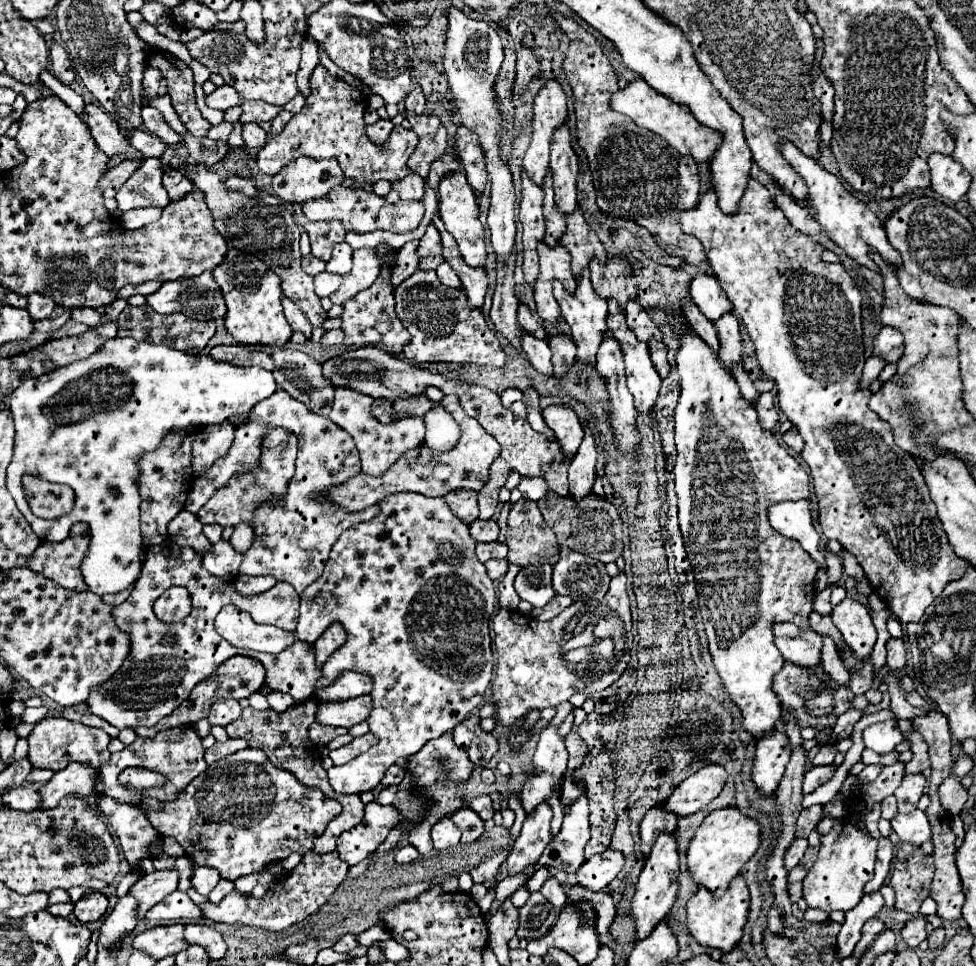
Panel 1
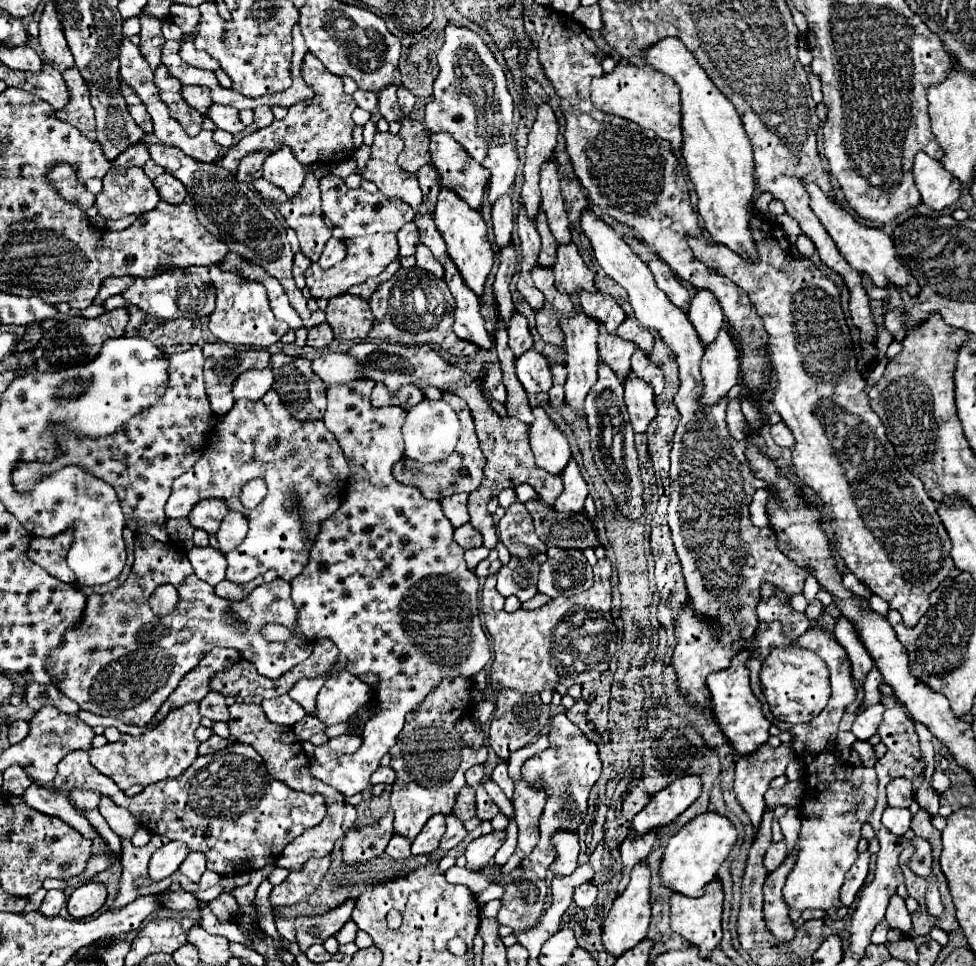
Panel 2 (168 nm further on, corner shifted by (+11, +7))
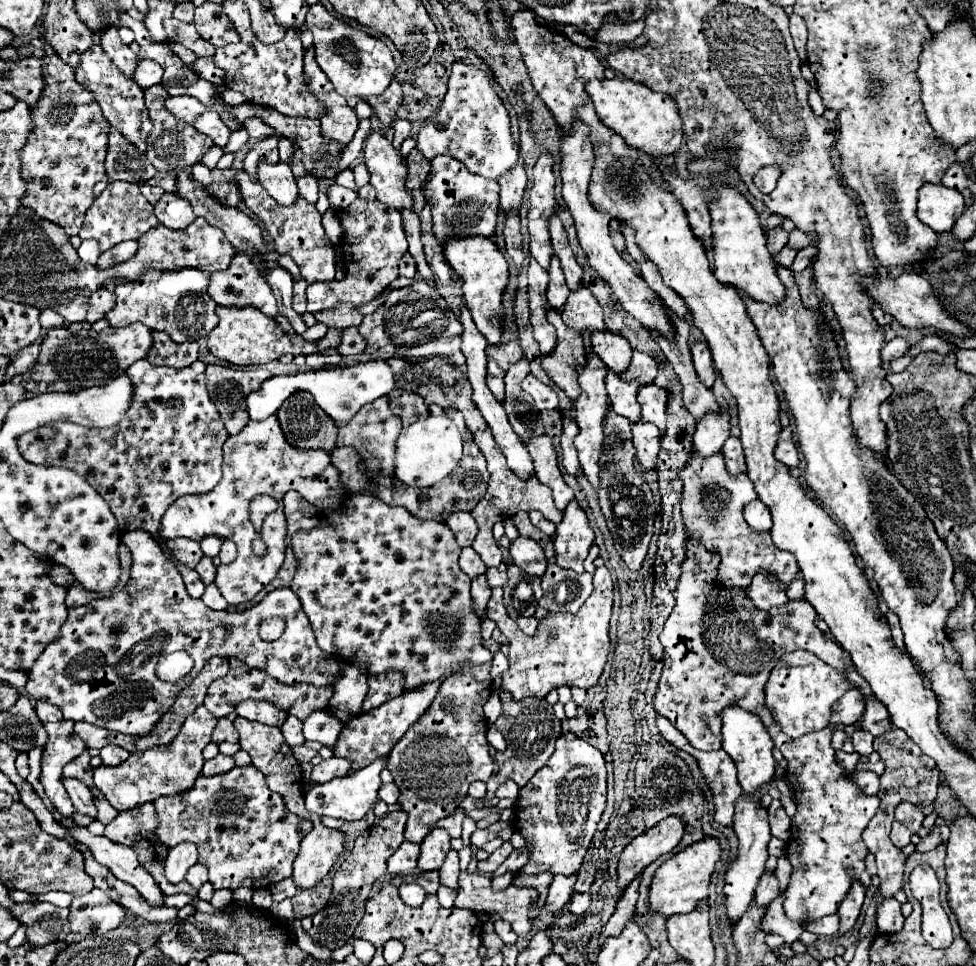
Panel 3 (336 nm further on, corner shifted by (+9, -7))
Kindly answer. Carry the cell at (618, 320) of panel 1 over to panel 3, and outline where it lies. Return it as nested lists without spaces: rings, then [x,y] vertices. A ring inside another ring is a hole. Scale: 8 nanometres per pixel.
[[[608,370],[606,376],[606,388],[610,396],[610,406],[618,416],[628,418],[630,422],[640,422],[640,408],[638,408],[638,386],[626,384],[620,376],[614,376],[614,372]]]

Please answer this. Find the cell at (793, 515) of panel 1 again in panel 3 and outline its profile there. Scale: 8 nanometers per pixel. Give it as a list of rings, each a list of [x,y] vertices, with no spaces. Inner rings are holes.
[[[752,500],[744,506],[744,518],[754,530],[770,530],[772,527],[770,510],[760,500]]]

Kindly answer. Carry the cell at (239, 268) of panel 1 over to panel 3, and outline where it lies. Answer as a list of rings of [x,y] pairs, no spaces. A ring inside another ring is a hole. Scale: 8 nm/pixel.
[[[218,306],[218,318],[220,324],[214,328],[208,336],[208,350],[216,358],[236,364],[236,366],[252,366],[252,364],[268,364],[278,360],[282,354],[314,354],[318,352],[316,344],[306,342],[302,336],[290,336],[280,328],[280,324],[262,312],[258,308],[222,308]]]

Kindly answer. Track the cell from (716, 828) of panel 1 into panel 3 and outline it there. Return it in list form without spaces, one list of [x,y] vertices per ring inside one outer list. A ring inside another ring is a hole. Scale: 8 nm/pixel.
[[[704,838],[696,844],[686,846],[680,850],[676,856],[666,860],[654,874],[652,884],[648,888],[648,908],[662,914],[662,916],[672,916],[672,914],[686,914],[696,908],[696,904],[704,898],[708,898],[708,884],[710,876],[714,872],[714,864],[718,862],[722,850],[716,838]]]

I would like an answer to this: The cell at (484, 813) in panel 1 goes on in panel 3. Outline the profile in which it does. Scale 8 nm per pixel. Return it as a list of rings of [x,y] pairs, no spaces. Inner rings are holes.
[[[458,808],[452,816],[444,818],[444,820],[438,820],[436,828],[444,828],[452,838],[460,838],[460,832],[462,832],[462,820],[464,820],[464,810]]]

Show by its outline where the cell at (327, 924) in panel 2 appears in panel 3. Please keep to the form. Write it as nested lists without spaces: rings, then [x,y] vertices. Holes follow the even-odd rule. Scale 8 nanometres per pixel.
[[[394,810],[386,818],[382,818],[376,826],[364,830],[356,842],[352,852],[342,860],[340,868],[336,870],[332,878],[332,896],[330,902],[324,906],[324,910],[302,918],[304,930],[312,936],[312,940],[320,946],[326,946],[330,950],[336,950],[344,944],[348,944],[354,938],[354,928],[364,916],[364,904],[368,900],[370,888],[376,882],[378,876],[386,874],[386,860],[398,850],[398,846],[404,842],[404,828],[406,828],[408,814],[404,810]]]

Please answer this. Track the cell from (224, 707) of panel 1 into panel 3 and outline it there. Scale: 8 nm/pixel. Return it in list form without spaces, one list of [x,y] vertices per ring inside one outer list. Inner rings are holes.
[[[220,718],[218,728],[212,734],[212,742],[214,744],[222,744],[222,742],[238,742],[238,732],[234,728],[234,724],[228,718]]]

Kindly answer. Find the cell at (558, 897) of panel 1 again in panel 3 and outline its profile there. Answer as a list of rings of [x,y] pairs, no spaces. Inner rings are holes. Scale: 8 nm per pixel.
[[[564,732],[558,738],[556,750],[542,766],[530,784],[520,788],[518,800],[514,804],[514,830],[518,830],[528,848],[530,860],[522,868],[524,874],[550,870],[554,874],[572,876],[578,874],[588,846],[594,838],[596,824],[606,808],[606,762],[600,750]]]

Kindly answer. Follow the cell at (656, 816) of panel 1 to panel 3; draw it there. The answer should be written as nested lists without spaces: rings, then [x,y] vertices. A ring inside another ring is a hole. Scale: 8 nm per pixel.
[[[640,876],[628,884],[626,892],[622,894],[620,902],[616,904],[616,912],[612,914],[612,918],[608,920],[608,924],[602,928],[600,948],[604,946],[604,940],[606,940],[606,938],[618,936],[618,934],[626,928],[626,924],[632,920],[632,916],[634,916],[634,906],[636,906],[636,900],[638,900],[638,884],[640,884]]]

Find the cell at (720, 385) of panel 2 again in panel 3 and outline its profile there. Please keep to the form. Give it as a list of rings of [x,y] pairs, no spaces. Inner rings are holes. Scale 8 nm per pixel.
[[[722,410],[722,416],[708,416],[706,420],[700,420],[694,432],[694,452],[700,454],[702,458],[718,454],[728,434],[730,434],[728,410]]]

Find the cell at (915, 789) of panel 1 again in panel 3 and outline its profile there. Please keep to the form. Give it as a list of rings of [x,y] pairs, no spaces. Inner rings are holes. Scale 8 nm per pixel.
[[[900,804],[896,808],[896,820],[902,822],[912,834],[918,834],[918,830],[922,828],[922,820],[924,820],[924,814],[918,806],[914,804]]]

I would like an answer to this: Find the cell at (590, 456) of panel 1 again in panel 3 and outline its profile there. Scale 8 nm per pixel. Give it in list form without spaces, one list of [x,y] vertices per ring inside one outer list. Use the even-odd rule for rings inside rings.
[[[572,500],[556,530],[556,542],[554,542],[556,562],[566,570],[582,574],[584,572],[582,562],[588,556],[592,544],[594,544],[594,532],[590,530],[588,518],[584,510],[576,504],[576,500]]]

